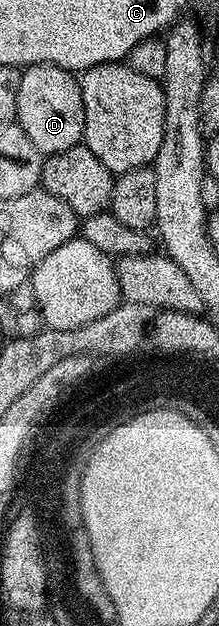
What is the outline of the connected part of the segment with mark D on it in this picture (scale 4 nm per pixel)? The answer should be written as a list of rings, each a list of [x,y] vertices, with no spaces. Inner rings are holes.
[[[33,65],[29,67],[25,84],[31,88],[41,88],[37,96],[31,96],[27,104],[21,104],[33,112],[33,116],[25,116],[25,108],[21,108],[21,126],[27,126],[26,135],[40,154],[44,157],[56,155],[57,152],[80,145],[84,132],[84,97],[81,96],[78,75],[57,65]],[[59,74],[63,74],[63,78],[59,78]]]

